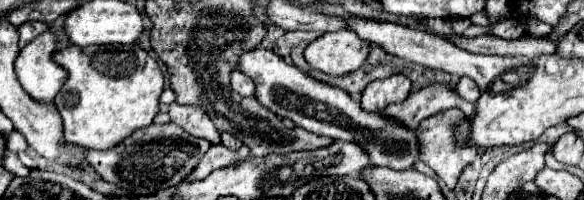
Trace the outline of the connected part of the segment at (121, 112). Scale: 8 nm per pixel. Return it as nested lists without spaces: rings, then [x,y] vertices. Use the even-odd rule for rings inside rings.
[[[108,44],[108,46],[68,46],[64,50],[54,52],[54,62],[68,72],[68,80],[60,88],[54,104],[62,116],[64,124],[64,140],[76,144],[80,148],[94,148],[104,150],[112,148],[130,136],[136,128],[146,128],[152,124],[154,116],[158,114],[158,98],[164,90],[164,76],[160,66],[154,58],[148,56],[138,44]]]

